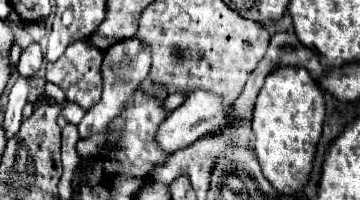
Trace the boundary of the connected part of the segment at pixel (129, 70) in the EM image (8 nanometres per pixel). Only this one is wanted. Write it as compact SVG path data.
M133 36L133 38L127 38L123 42L115 42L115 46L109 46L105 60L103 60L103 66L101 66L103 80L105 80L103 96L95 106L91 106L85 112L83 120L77 126L79 136L91 136L97 132L105 132L107 124L125 108L125 104L133 96L133 90L141 84L141 80L147 78L149 68L151 68L151 50L149 50L149 46L145 46L145 42L139 36Z

